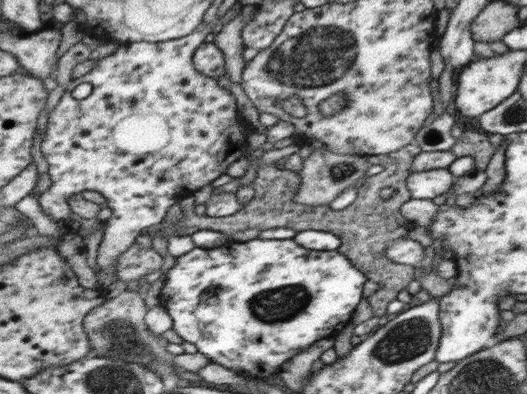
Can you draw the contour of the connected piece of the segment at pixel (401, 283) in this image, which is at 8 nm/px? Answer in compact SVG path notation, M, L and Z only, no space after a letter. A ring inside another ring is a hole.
M411 142L397 152L391 152L385 155L368 155L371 164L381 164L384 166L383 171L375 176L367 177L365 182L358 188L357 198L347 209L333 210L325 205L304 205L294 201L294 194L298 188L291 188L293 182L300 182L300 172L287 170L285 172L285 182L273 182L267 184L259 178L259 186L254 188L255 195L243 209L239 209L235 214L224 217L210 217L207 215L197 215L195 212L195 197L191 194L182 197L178 203L183 210L183 216L175 228L162 220L159 224L142 230L140 234L149 234L153 236L156 232L165 237L167 235L190 235L198 230L216 230L223 232L228 236L239 230L247 228L259 228L259 230L269 230L269 228L293 228L297 233L305 230L329 231L331 234L338 236L341 245L337 252L343 254L353 267L357 268L364 274L366 279L379 285L380 290L368 298L369 305L373 309L373 317L380 318L384 316L389 303L397 298L397 294L405 289L411 281L414 280L414 268L410 265L402 265L391 262L385 256L385 248L404 237L408 237L408 232L413 228L413 223L400 213L402 204L410 199L410 190L406 185L406 178L410 175L410 168L413 159L421 154L421 148L416 142ZM383 188L395 188L395 193L391 199L381 199L379 192Z

